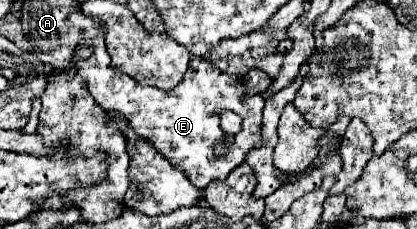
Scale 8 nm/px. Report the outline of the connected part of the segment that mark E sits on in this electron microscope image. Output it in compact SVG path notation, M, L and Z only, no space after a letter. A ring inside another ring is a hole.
M85 38L85 40L81 40L81 44L93 46L93 56L89 56L87 60L77 60L77 68L79 68L79 74L83 78L87 78L89 92L95 98L95 102L107 114L115 116L115 122L121 132L125 132L127 128L135 130L137 138L151 142L157 148L157 152L161 152L173 166L181 168L197 188L203 190L213 180L225 180L229 176L229 172L243 162L243 158L247 156L247 152L251 148L261 146L261 112L263 112L265 100L261 96L243 98L243 80L241 78L219 72L219 68L215 68L205 58L191 56L189 68L187 68L183 80L173 90L159 90L155 86L139 86L131 76L111 68L111 56L105 50L105 38L95 38L95 40ZM215 108L229 108L229 110L237 112L243 118L243 130L239 134L225 134L219 126L219 118L211 116Z

